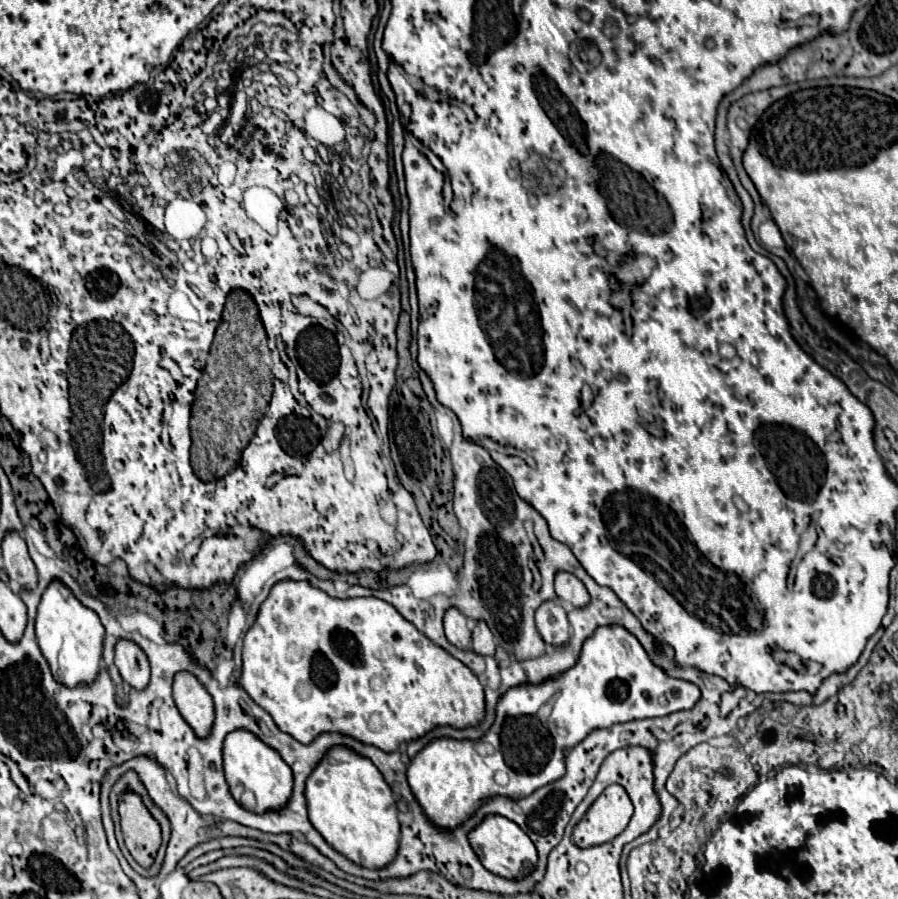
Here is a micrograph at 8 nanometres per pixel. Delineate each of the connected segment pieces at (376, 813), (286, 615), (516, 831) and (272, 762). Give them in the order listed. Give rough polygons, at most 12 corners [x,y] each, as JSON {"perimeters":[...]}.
{"perimeters":[[[332,748],[306,780],[308,818],[350,862],[398,854],[378,768]],[[280,582],[240,684],[300,744],[478,726],[478,678],[378,598]],[[488,816],[470,832],[482,866],[522,880],[538,852],[518,824]],[[246,730],[224,740],[234,800],[278,812],[294,788],[290,766]]]}

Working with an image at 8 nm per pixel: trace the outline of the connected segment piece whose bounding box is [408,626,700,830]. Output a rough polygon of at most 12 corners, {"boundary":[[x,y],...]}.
{"boundary":[[622,626],[574,668],[510,688],[476,740],[408,766],[444,830],[564,776],[588,732],[690,710]]}

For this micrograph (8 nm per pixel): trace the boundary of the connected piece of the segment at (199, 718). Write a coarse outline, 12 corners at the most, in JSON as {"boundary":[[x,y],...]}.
{"boundary":[[176,674],[174,702],[198,738],[214,704],[192,674]]}

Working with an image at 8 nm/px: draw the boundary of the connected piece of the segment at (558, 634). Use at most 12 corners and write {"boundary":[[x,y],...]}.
{"boundary":[[544,602],[536,626],[548,646],[570,640],[566,608]]}

